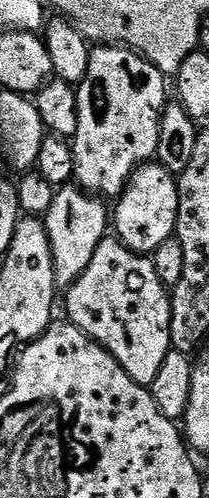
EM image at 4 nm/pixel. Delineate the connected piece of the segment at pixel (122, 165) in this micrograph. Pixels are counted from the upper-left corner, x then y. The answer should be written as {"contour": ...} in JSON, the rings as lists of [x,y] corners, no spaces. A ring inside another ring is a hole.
{"contour":[[[98,45],[91,50],[90,60],[88,61],[88,73],[84,77],[82,83],[77,84],[78,93],[78,124],[76,125],[76,133],[72,140],[74,148],[74,179],[77,186],[84,191],[89,191],[92,195],[99,197],[117,197],[122,194],[126,187],[127,181],[132,177],[132,173],[136,168],[142,166],[143,163],[149,163],[157,156],[158,142],[160,141],[160,125],[162,124],[162,110],[166,108],[168,96],[166,96],[167,76],[163,75],[162,70],[156,65],[152,65],[143,55],[139,55],[137,51],[130,50],[129,47],[121,45]]]}

